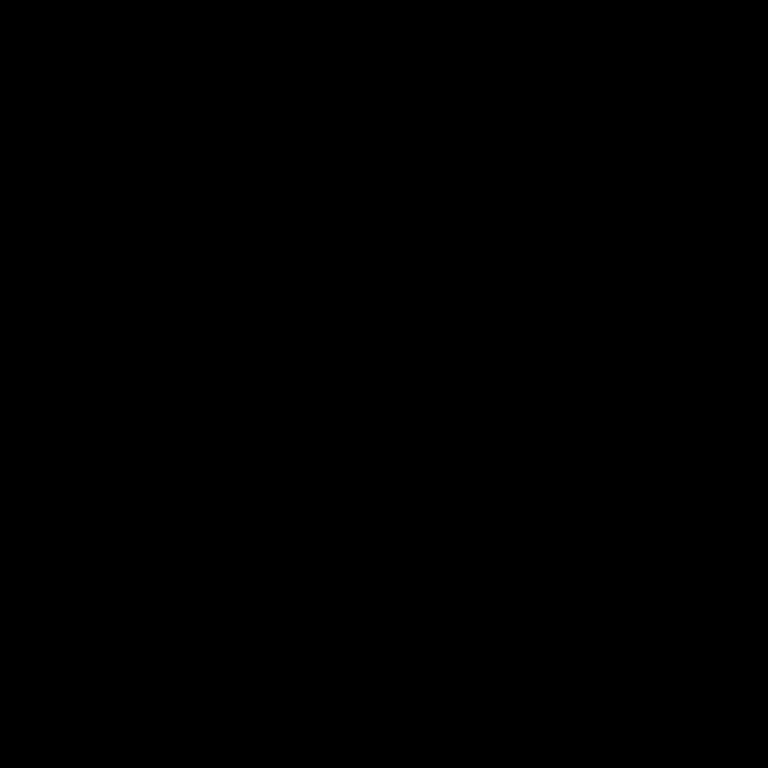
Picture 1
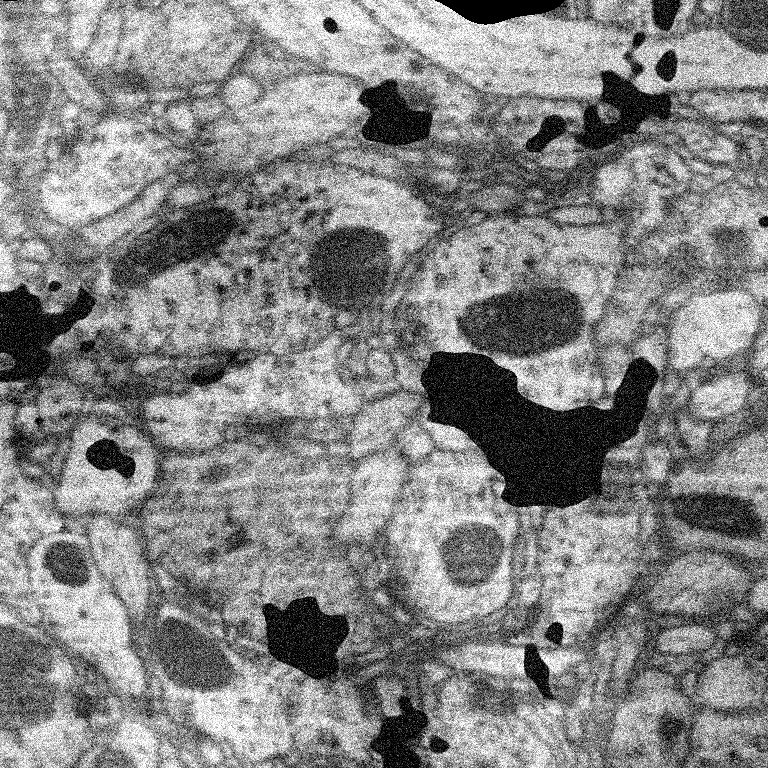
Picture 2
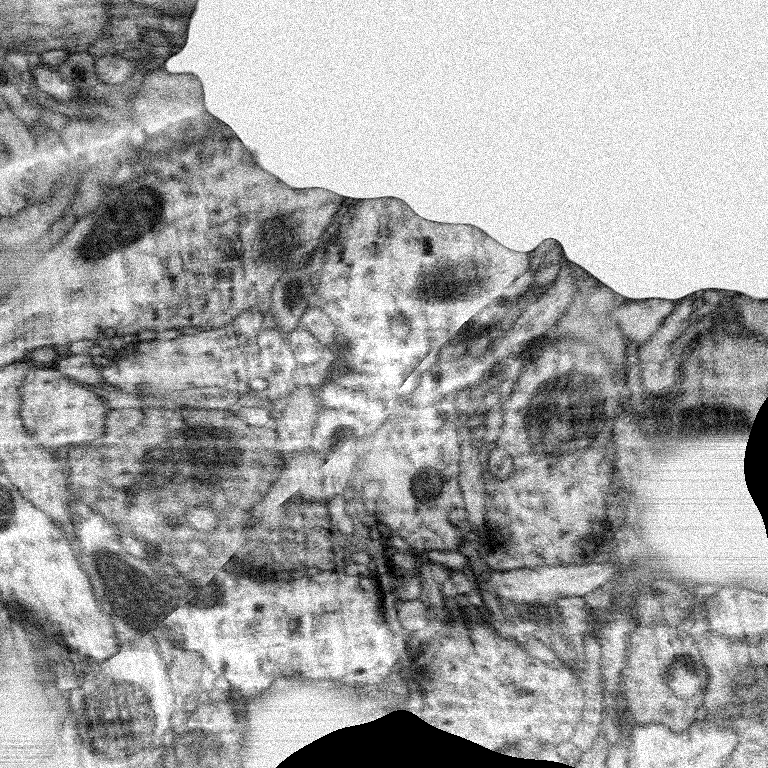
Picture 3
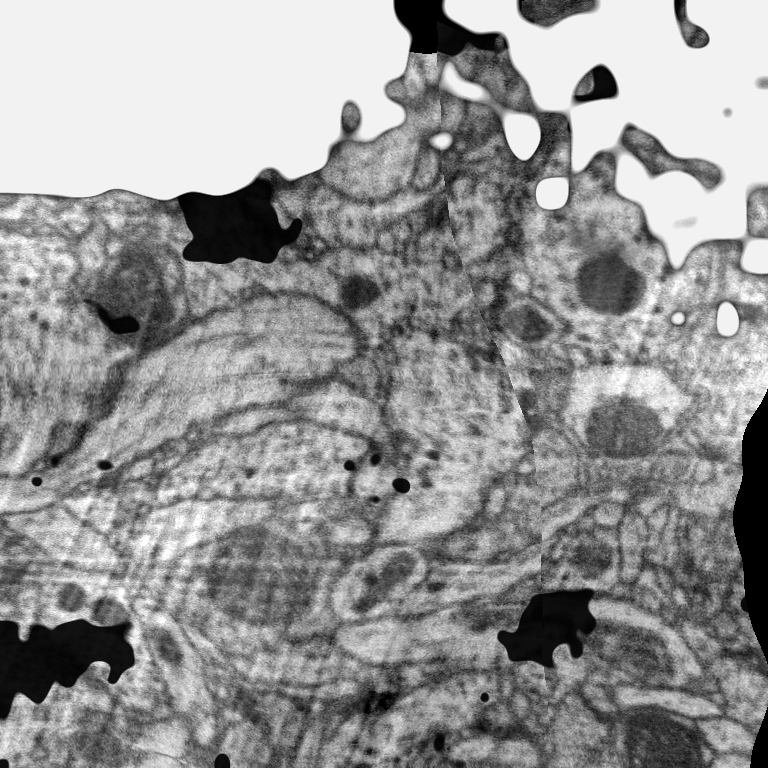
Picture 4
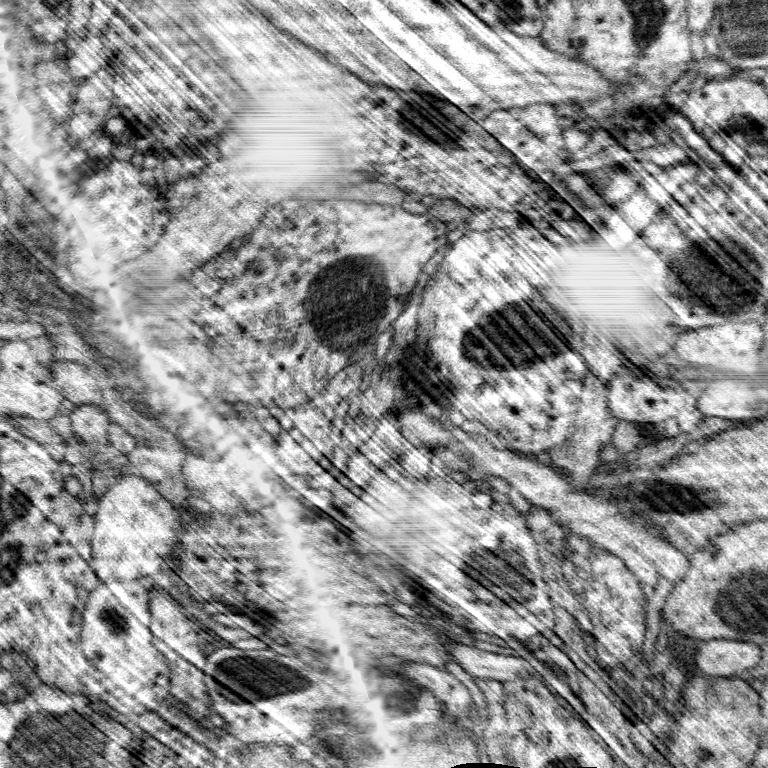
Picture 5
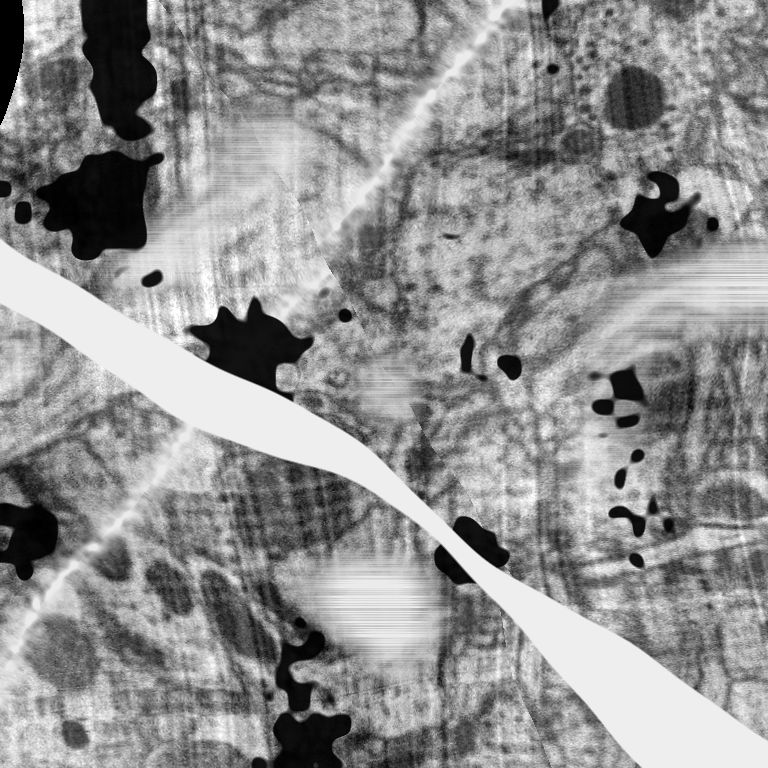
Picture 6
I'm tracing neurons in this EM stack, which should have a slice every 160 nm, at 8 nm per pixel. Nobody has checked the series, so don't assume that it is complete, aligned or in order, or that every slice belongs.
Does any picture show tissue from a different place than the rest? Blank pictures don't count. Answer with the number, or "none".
none

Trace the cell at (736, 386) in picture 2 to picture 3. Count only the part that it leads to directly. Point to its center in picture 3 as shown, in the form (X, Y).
(640, 321)

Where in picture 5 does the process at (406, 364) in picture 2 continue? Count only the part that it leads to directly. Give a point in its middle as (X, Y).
(656, 566)

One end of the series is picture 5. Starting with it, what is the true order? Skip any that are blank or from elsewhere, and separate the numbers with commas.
5, 2, 3, 6, 4

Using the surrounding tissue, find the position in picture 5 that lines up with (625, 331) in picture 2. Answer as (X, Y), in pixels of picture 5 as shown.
(612, 350)

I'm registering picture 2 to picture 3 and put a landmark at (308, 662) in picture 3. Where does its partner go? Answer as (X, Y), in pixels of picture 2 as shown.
(301, 750)

